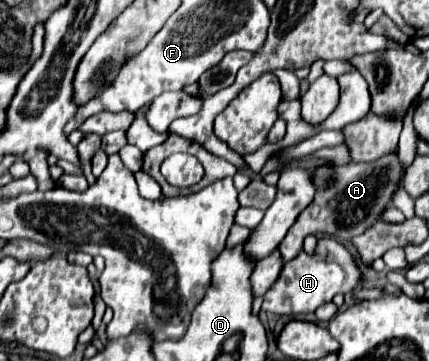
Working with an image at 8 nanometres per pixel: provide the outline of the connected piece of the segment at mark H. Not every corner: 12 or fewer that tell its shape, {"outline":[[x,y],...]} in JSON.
{"outline":[[336,240],[284,264],[262,310],[308,314],[350,294],[360,270]]}

